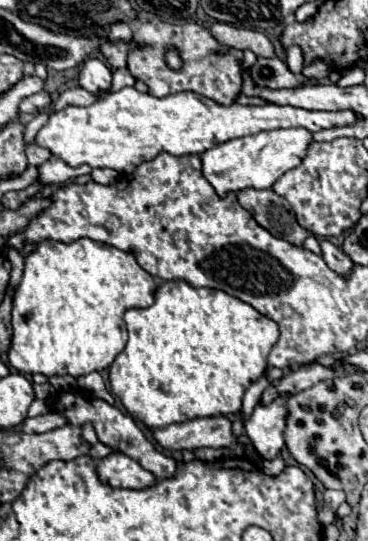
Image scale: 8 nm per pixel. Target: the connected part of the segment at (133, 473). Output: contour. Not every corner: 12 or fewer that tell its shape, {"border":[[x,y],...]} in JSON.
{"border":[[114,451],[96,463],[110,487],[144,489],[154,475]]}

